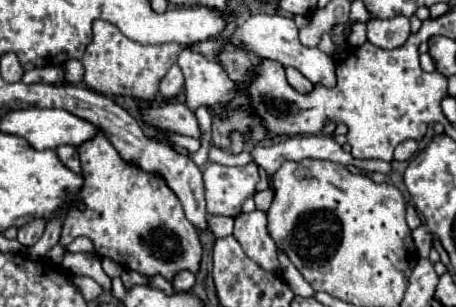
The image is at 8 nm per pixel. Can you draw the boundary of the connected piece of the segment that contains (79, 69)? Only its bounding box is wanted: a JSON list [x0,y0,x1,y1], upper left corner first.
[65,60,83,84]

